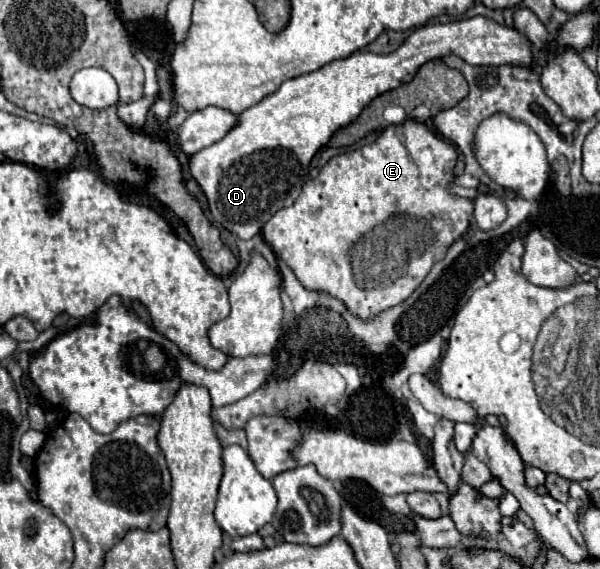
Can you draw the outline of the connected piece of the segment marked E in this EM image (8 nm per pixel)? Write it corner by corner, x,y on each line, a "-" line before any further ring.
408,119
402,125
390,125
376,143
332,157
318,177
304,183
292,207
284,207
272,215
262,229
262,237
308,291
328,291
328,295
340,299
358,319
374,319
380,311
406,301
432,265
468,229
466,211
472,211
472,199
456,197
448,191
448,183
454,179
452,169
456,157
458,153
450,141
434,135
418,121

